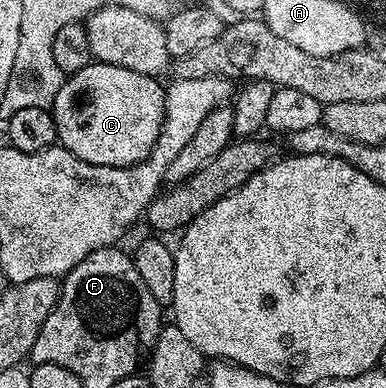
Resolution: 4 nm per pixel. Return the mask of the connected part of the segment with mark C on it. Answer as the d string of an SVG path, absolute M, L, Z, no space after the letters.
M92 62L63 79L52 111L61 147L89 164L123 168L150 156L166 117L166 90L161 79L148 74Z

